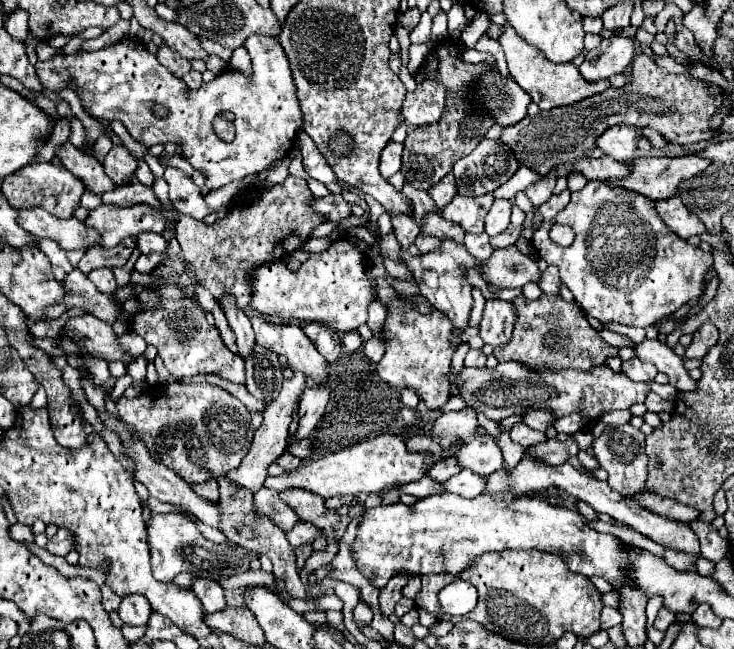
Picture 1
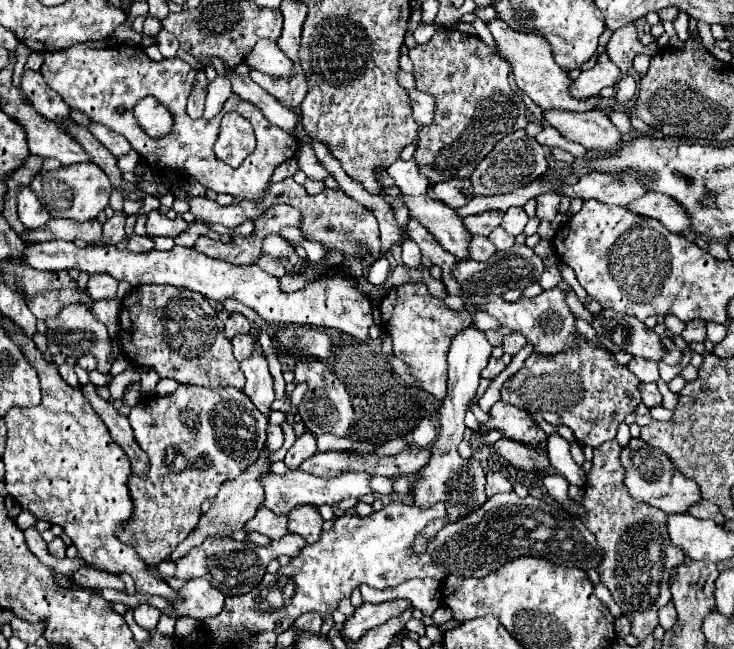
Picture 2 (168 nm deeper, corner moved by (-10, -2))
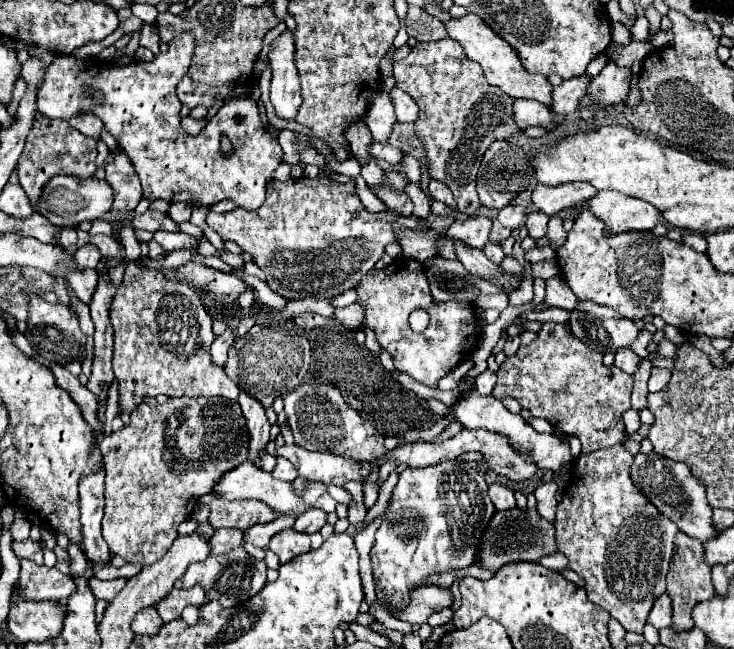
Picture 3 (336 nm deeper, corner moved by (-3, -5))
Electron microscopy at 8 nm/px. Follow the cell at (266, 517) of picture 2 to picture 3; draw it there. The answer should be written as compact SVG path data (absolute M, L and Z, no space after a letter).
M219 529L215 531L215 535L211 537L211 555L225 555L229 553L231 549L239 547L241 545L241 537L243 533L237 531L237 529Z

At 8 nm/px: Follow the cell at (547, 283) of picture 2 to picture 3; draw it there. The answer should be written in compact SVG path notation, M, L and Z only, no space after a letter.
M543 261L543 263L535 263L531 265L531 275L533 277L543 277L543 279L549 279L553 275L559 273L559 267L557 267L557 261Z

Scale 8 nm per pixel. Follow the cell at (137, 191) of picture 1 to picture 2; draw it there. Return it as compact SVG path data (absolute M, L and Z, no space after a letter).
M114 212L114 216L104 222L104 234L106 234L104 240L108 240L108 244L110 240L112 244L118 244L126 236L124 226L126 226L126 212Z

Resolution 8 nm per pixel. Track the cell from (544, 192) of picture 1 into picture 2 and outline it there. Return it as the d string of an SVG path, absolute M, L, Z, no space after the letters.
M546 192L546 194L540 194L538 198L538 206L536 206L536 216L538 218L546 218L548 222L558 214L558 208L560 208L560 196L556 192Z

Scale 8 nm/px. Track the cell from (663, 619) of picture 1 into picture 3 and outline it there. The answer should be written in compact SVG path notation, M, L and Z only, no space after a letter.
M663 593L661 597L657 597L647 623L651 623L655 629L663 629L671 625L671 597L667 593Z

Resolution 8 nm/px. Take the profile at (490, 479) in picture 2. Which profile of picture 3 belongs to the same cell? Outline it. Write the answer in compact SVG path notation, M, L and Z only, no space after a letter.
M493 483L489 487L489 497L493 499L493 503L495 503L495 507L499 511L507 511L507 509L517 507L517 503L515 503L515 491L509 489L509 487L503 487L499 483Z

